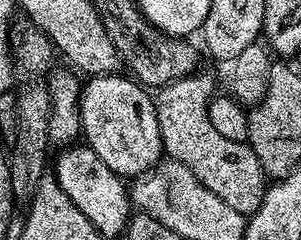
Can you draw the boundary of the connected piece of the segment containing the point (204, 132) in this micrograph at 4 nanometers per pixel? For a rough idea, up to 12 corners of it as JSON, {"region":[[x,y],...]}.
{"region":[[214,78],[157,91],[163,151],[241,214],[268,187],[256,152],[208,116]]}

